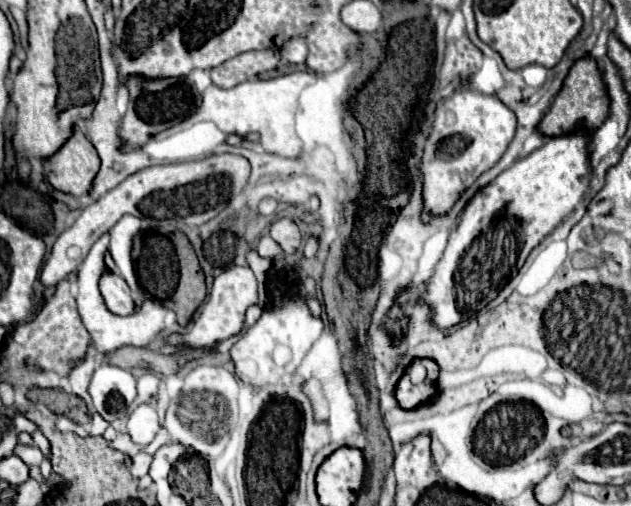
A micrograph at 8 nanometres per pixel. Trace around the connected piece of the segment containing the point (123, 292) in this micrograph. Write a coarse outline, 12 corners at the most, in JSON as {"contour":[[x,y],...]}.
{"contour":[[105,270],[99,290],[117,316],[133,314],[129,286]]}

